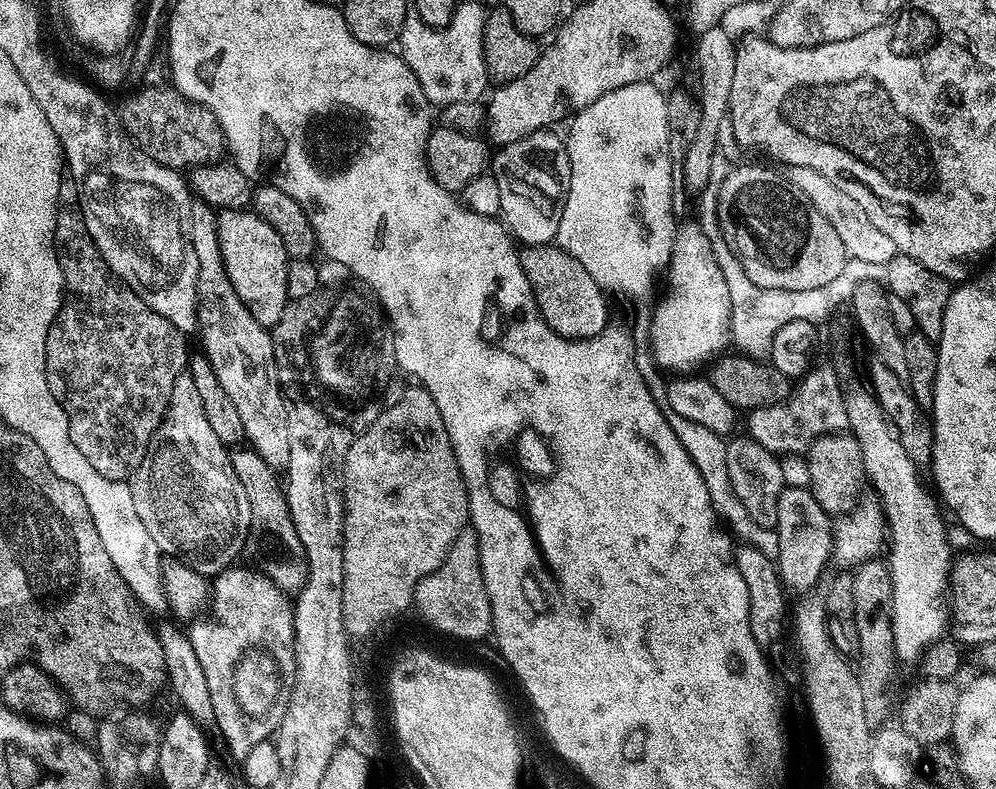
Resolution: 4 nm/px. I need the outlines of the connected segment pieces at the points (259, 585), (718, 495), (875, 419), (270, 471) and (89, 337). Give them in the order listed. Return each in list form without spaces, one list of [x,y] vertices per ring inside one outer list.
[[[233,566],[216,573],[210,584],[212,609],[208,616],[193,622],[186,628],[188,641],[194,646],[194,654],[206,674],[206,690],[212,703],[214,728],[220,731],[236,758],[243,758],[258,746],[258,742],[275,737],[282,718],[288,712],[292,688],[296,685],[296,651],[294,650],[294,604],[284,597],[271,575],[255,567]]]
[[[669,412],[667,415],[670,430],[682,442],[689,458],[694,462],[694,466],[699,470],[700,476],[706,482],[707,493],[710,494],[711,506],[715,510],[719,519],[724,519],[732,526],[731,531],[735,534],[744,534],[743,539],[747,543],[755,546],[766,558],[776,560],[781,553],[778,543],[778,534],[773,528],[759,527],[746,513],[746,508],[739,502],[738,496],[733,492],[730,484],[729,471],[726,465],[727,441],[706,426],[698,426],[698,422],[690,422],[690,418],[682,418],[682,414]]]
[[[867,391],[857,396],[849,395],[848,428],[862,450],[865,477],[876,487],[884,516],[888,519],[886,536],[892,539],[892,553],[886,563],[892,569],[892,641],[901,661],[919,661],[936,640],[950,628],[950,581],[954,576],[954,555],[948,545],[948,532],[940,517],[941,505],[937,497],[924,489],[920,481],[918,465],[902,450],[902,442],[896,437],[888,415],[882,410],[876,397]]]
[[[250,446],[237,447],[231,453],[231,457],[234,474],[238,474],[238,482],[242,482],[242,494],[246,494],[246,502],[250,502],[250,526],[248,527],[248,534],[253,541],[257,540],[255,567],[264,570],[267,569],[266,566],[271,566],[271,573],[276,576],[285,570],[286,565],[303,567],[306,562],[304,559],[304,547],[300,545],[300,540],[296,537],[296,527],[288,509],[288,497],[285,489],[282,487],[281,479],[279,482],[276,478],[277,469],[263,460]]]
[[[61,207],[56,214],[56,257],[60,260],[60,269],[64,275],[65,293],[64,303],[60,305],[60,312],[56,315],[56,320],[52,324],[52,329],[48,335],[46,382],[50,386],[50,394],[54,394],[54,398],[59,402],[66,414],[70,426],[70,438],[74,442],[74,446],[78,446],[82,458],[86,458],[86,462],[96,464],[99,461],[99,456],[104,452],[104,435],[109,431],[109,438],[116,444],[122,443],[124,436],[128,439],[129,448],[125,450],[124,456],[128,459],[129,469],[134,470],[144,461],[152,436],[158,430],[161,422],[164,421],[164,415],[170,402],[170,394],[174,394],[174,382],[180,376],[185,375],[190,356],[189,353],[184,353],[185,337],[180,331],[169,320],[162,318],[162,314],[158,314],[150,306],[146,306],[146,302],[142,302],[142,298],[138,298],[138,294],[131,292],[122,281],[113,276],[112,271],[108,269],[107,262],[100,257],[100,252],[97,250],[95,242],[92,241],[92,235],[86,230],[83,219],[73,209],[72,212],[68,208]]]

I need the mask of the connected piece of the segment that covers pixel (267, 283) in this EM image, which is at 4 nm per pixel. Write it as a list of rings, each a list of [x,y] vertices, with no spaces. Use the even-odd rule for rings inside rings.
[[[221,211],[218,216],[218,242],[224,269],[238,298],[254,314],[261,326],[272,329],[282,318],[288,299],[288,265],[290,257],[282,238],[255,211]]]

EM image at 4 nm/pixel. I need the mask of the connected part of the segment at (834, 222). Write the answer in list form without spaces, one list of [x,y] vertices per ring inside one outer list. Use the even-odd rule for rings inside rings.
[[[794,168],[787,173],[786,179],[808,199],[810,206],[814,206],[818,214],[822,214],[822,218],[826,218],[826,222],[830,222],[830,226],[834,226],[838,238],[842,238],[842,246],[853,261],[887,266],[898,255],[893,240],[887,234],[882,234],[882,230],[878,230],[878,226],[874,226],[870,218],[866,218],[866,210],[862,210],[862,206],[858,206],[858,202],[854,202],[850,194],[843,193],[826,178],[822,178],[820,172],[809,168]]]

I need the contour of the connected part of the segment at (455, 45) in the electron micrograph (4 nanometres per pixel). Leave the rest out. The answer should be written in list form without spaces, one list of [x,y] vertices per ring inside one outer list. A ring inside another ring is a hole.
[[[410,10],[406,14],[404,28],[400,31],[399,51],[410,66],[414,78],[418,78],[428,101],[436,106],[479,101],[490,88],[488,67],[484,61],[483,27],[456,27],[431,28],[422,22],[422,18],[418,18],[416,12]]]

